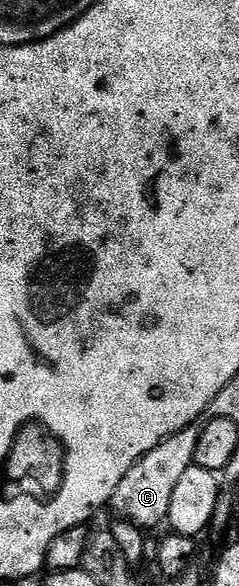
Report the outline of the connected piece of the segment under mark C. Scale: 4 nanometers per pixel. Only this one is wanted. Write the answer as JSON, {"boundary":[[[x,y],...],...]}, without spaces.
{"boundary":[[[193,425],[166,437],[166,441],[150,449],[150,453],[142,456],[132,466],[130,473],[118,481],[118,489],[114,489],[112,494],[111,510],[116,510],[119,518],[141,529],[156,527],[160,522],[163,524],[170,513],[170,501],[173,500],[174,489],[182,473],[196,463],[199,436],[200,427]]]}

